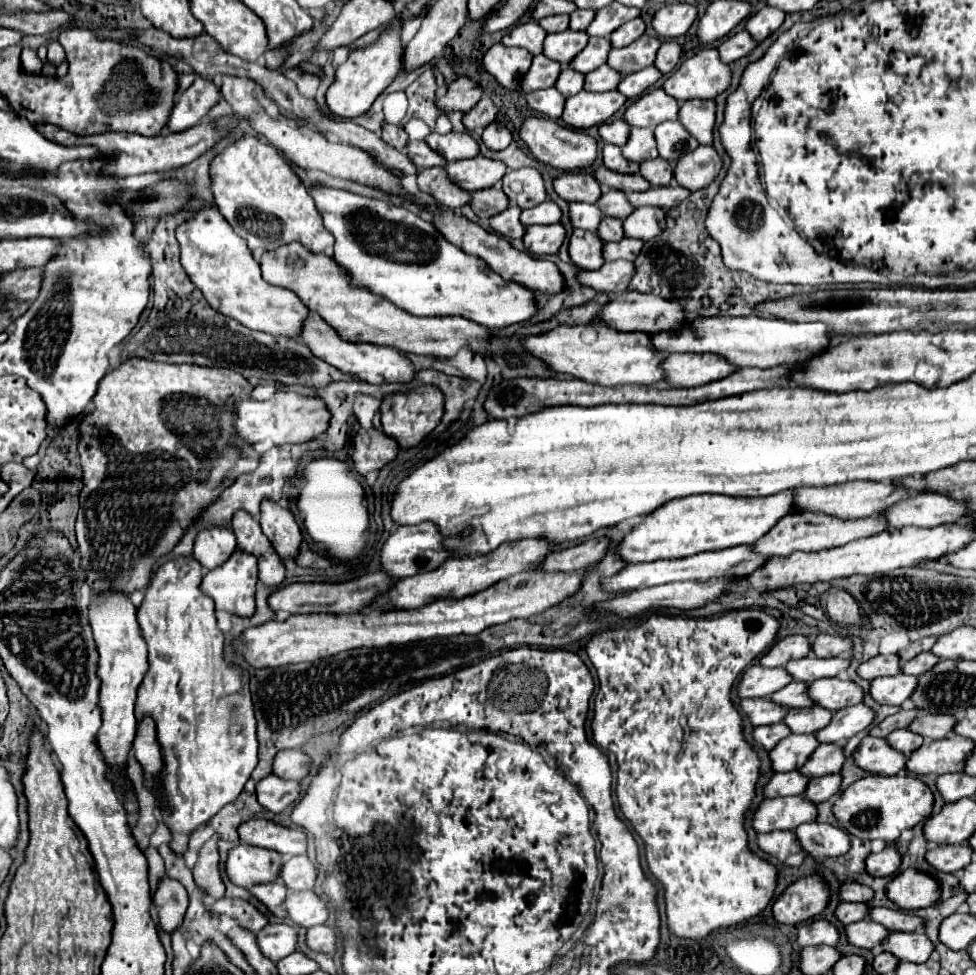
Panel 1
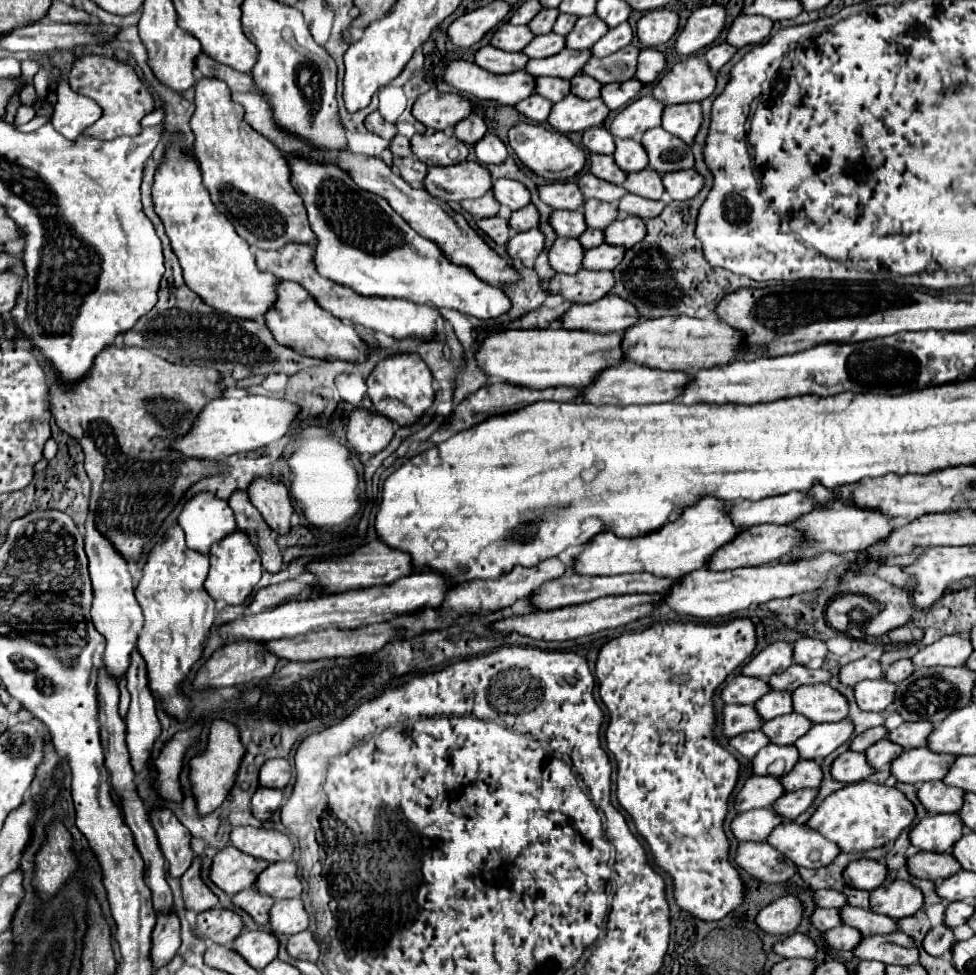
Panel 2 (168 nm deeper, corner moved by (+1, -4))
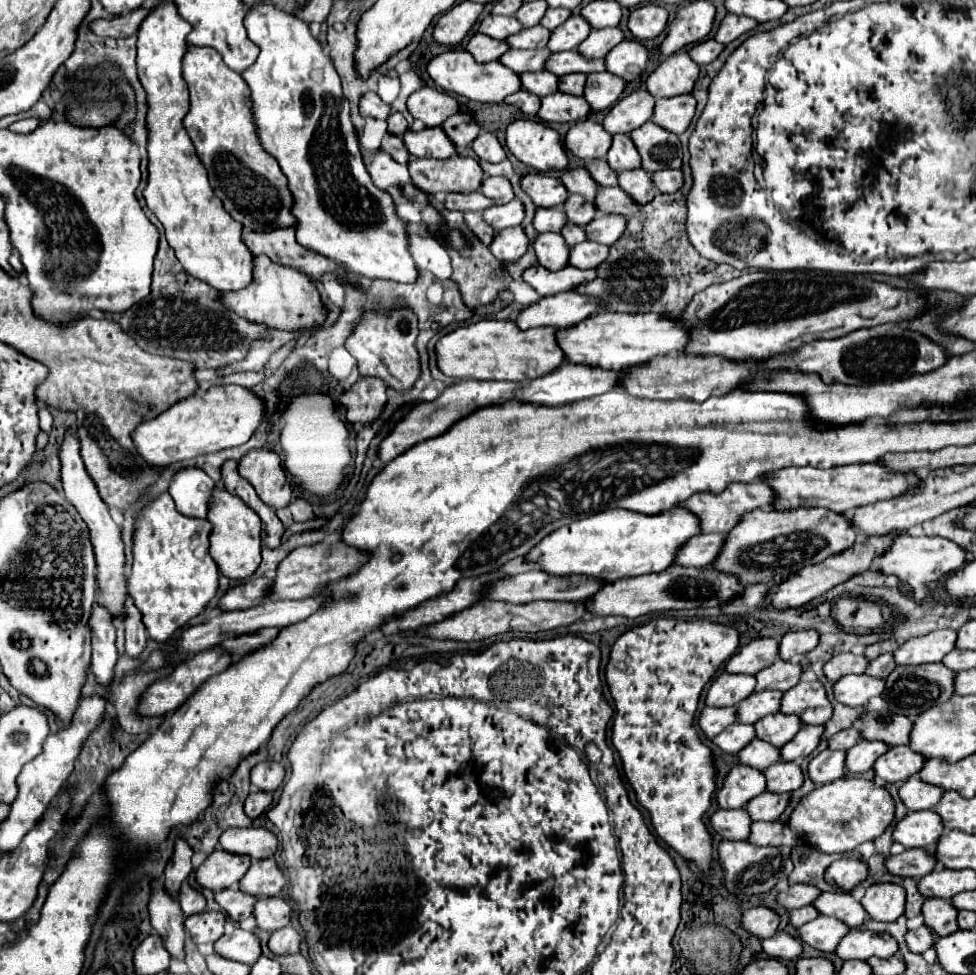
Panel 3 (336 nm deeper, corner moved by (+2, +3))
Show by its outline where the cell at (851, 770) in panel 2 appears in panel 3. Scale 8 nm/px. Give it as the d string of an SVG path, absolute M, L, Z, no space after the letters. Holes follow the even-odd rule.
M822 751L808 763L808 777L814 785L826 785L844 775L844 751Z

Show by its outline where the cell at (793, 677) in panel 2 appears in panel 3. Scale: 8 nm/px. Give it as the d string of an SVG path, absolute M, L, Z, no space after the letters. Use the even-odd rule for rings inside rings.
M776 659L772 665L764 667L762 671L756 673L756 693L764 691L764 689L776 689L776 691L788 691L792 689L798 679L800 679L800 665L788 663L788 661L780 661Z

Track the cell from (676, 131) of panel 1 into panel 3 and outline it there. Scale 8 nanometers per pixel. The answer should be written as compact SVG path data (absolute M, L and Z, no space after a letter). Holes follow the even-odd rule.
M646 121L642 127L630 133L630 139L642 157L642 169L650 173L668 167L680 169L682 147L674 133L660 129L658 125L654 125L654 121Z

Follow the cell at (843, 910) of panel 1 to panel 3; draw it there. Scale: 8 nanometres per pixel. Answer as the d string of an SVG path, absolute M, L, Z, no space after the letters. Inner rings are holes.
M812 905L800 907L796 911L790 911L790 925L800 927L800 925L804 925L804 923L816 919L816 917L818 917L818 913L816 913L816 909L812 909Z

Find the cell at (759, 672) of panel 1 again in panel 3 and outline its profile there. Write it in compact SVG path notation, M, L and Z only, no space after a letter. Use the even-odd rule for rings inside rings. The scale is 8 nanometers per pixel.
M720 673L708 689L704 703L708 707L734 707L754 691L756 679L752 675Z

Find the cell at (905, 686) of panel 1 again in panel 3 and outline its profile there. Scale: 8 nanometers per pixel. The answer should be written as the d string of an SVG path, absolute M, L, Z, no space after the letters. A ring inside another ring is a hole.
M844 675L834 683L834 699L850 707L862 707L870 697L882 691L884 681L868 675Z

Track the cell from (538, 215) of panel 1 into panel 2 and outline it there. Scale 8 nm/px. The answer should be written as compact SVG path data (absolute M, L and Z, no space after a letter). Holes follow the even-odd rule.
M529 204L521 210L515 210L511 214L509 226L511 226L513 232L525 232L525 230L531 230L531 228L539 228L539 210L533 204Z

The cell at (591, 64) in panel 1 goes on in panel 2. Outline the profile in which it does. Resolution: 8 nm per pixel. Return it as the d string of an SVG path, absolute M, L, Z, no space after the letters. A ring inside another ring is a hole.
M561 50L557 56L545 58L545 60L529 60L527 72L533 72L533 76L559 76L559 78L573 78L581 74L583 66L589 62L591 50Z

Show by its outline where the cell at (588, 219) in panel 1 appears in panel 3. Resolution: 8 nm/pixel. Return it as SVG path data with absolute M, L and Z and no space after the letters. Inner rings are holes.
M552 207L552 209L536 209L534 215L534 229L538 233L546 233L546 231L560 231L560 225L566 225L564 221L564 211L560 207Z

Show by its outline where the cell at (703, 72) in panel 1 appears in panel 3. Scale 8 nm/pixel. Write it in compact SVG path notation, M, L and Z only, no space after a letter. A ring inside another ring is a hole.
M676 53L660 63L646 79L646 89L652 97L676 97L692 93L698 79L698 65L688 57L688 53Z

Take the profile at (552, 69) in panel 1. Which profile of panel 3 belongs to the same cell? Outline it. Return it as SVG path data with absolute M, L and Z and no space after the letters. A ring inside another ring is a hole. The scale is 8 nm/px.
M450 49L440 55L436 55L428 65L426 71L430 79L446 93L456 93L464 95L470 101L480 101L480 103L500 103L504 97L516 93L520 89L520 79L518 73L510 73L510 69L504 69L498 61L490 63L476 63L474 57L466 49Z

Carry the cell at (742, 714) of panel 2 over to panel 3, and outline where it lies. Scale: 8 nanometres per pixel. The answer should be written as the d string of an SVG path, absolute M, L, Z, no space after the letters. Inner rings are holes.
M704 707L698 717L698 727L702 733L712 739L716 737L722 729L726 729L730 723L736 721L736 709L734 707Z

